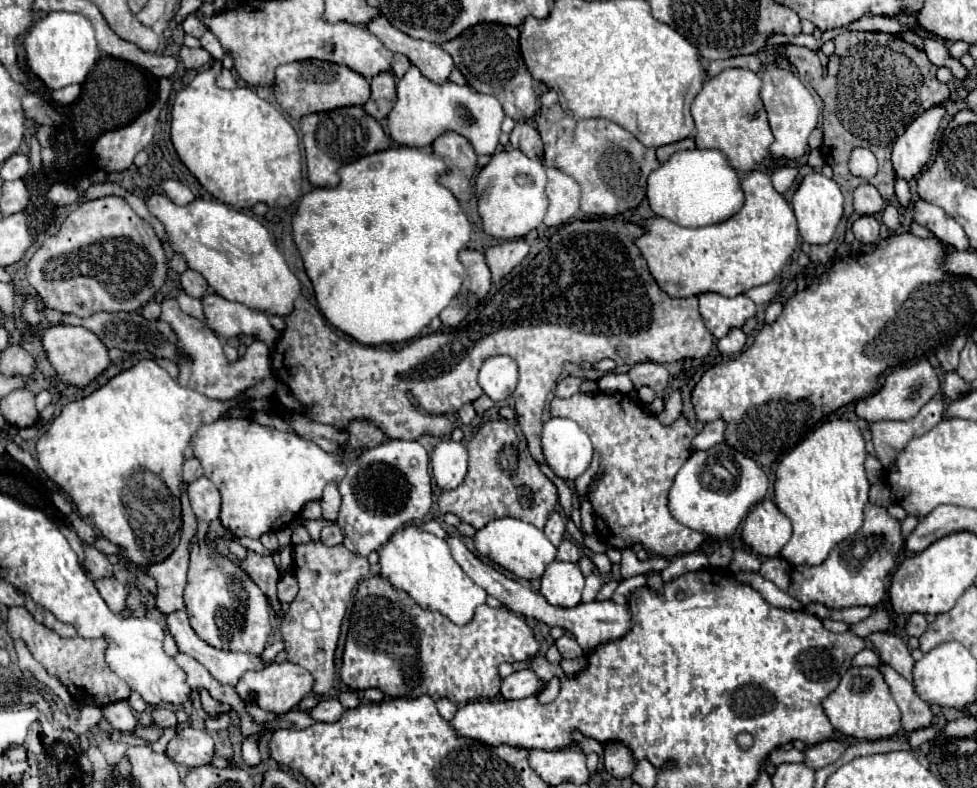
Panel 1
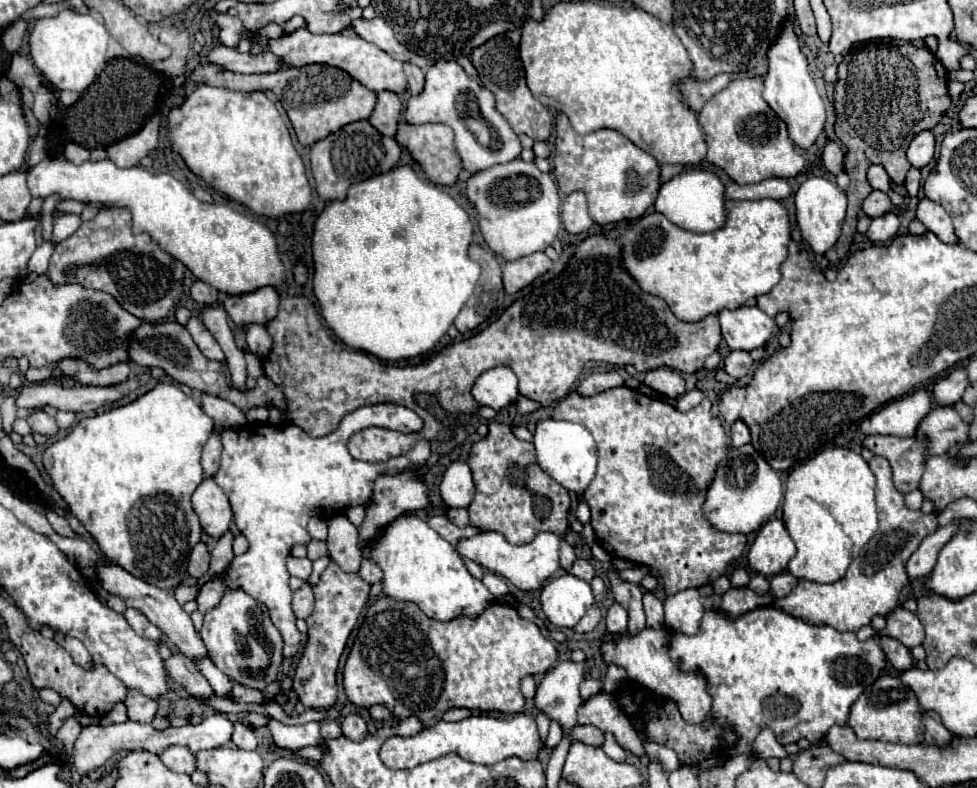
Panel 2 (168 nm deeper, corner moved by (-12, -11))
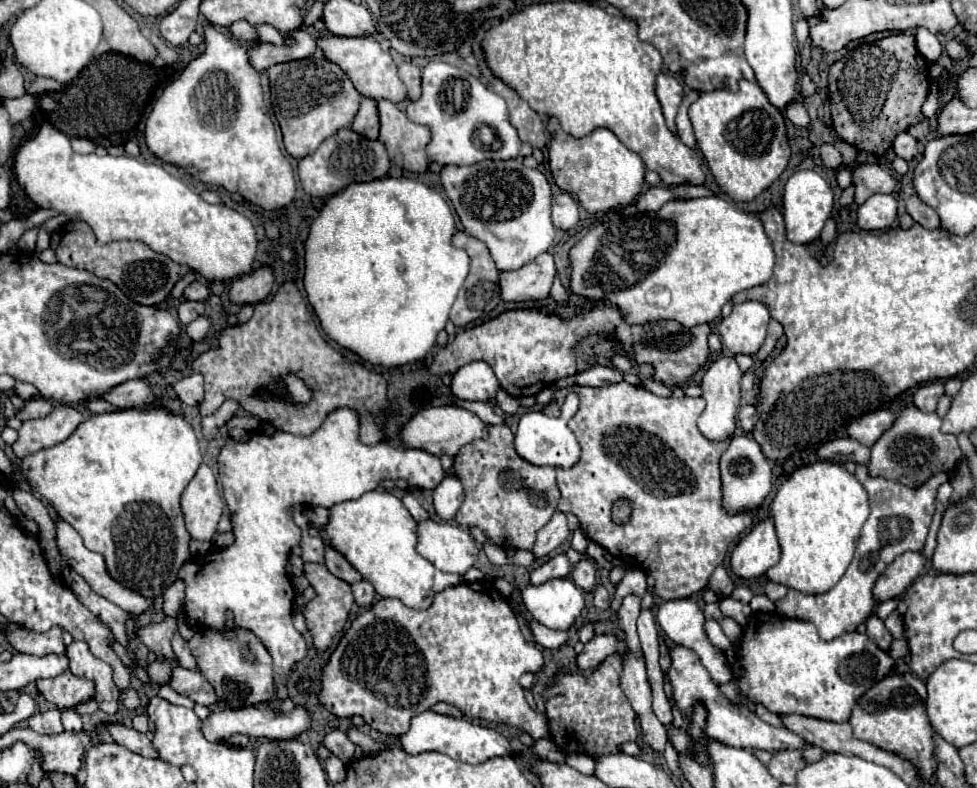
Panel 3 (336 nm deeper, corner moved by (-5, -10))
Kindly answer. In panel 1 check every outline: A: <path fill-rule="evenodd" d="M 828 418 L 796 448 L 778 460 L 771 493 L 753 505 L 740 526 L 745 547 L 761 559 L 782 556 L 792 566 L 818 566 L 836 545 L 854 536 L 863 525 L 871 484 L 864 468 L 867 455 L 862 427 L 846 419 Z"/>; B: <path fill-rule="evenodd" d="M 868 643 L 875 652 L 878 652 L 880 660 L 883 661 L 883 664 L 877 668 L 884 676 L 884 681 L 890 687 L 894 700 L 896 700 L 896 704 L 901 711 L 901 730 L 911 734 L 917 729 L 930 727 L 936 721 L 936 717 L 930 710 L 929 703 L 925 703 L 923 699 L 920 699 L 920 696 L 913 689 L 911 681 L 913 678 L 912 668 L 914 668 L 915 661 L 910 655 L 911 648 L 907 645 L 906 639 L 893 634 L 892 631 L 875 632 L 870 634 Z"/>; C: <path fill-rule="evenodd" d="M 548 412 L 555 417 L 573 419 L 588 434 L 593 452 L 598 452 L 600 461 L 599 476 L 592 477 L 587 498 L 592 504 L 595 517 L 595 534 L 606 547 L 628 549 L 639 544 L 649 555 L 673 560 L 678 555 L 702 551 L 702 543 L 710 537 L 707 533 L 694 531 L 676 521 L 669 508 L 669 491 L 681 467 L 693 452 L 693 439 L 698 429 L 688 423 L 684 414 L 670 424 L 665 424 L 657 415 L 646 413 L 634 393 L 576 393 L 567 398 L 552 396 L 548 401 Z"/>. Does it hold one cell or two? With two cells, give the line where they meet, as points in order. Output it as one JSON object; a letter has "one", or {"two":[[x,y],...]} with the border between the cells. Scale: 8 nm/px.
{"A":{"two":[[772,497],[773,503],[789,521],[792,528],[791,535],[781,548],[780,555]]},"B":{"two":[[883,664],[888,664],[910,682]]},"C":"one"}

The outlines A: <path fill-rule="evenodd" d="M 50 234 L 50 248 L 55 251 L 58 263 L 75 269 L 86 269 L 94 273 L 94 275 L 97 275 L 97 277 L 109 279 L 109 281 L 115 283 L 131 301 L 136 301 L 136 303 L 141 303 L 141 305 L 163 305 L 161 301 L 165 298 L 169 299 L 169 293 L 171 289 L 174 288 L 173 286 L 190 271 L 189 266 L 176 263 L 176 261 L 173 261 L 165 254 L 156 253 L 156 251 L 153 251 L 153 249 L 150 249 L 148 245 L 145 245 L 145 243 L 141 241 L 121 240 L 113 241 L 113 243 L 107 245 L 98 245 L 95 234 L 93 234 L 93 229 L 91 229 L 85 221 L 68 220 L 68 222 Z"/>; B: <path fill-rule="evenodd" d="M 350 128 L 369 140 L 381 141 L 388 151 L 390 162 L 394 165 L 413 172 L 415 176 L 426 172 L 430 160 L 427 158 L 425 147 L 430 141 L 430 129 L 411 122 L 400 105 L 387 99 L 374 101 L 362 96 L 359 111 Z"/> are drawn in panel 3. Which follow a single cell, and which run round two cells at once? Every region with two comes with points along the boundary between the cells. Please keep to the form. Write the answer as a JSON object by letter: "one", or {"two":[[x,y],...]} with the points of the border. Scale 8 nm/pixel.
{"A":"one","B":{"two":[[376,101],[379,123],[378,139]]}}

